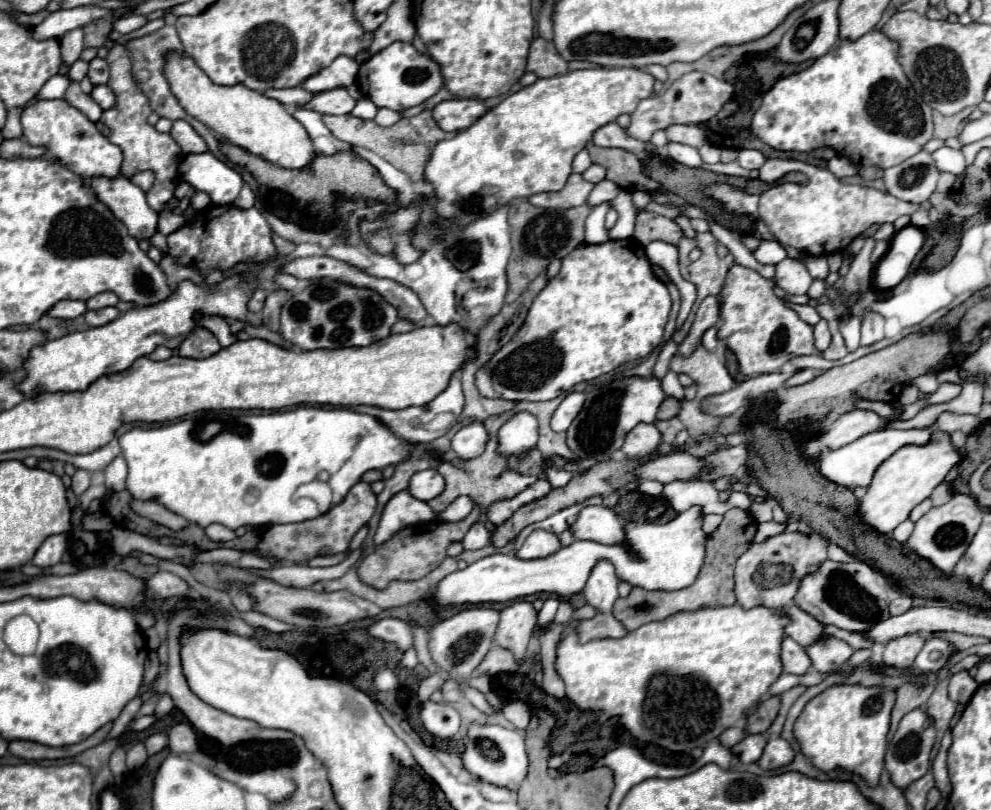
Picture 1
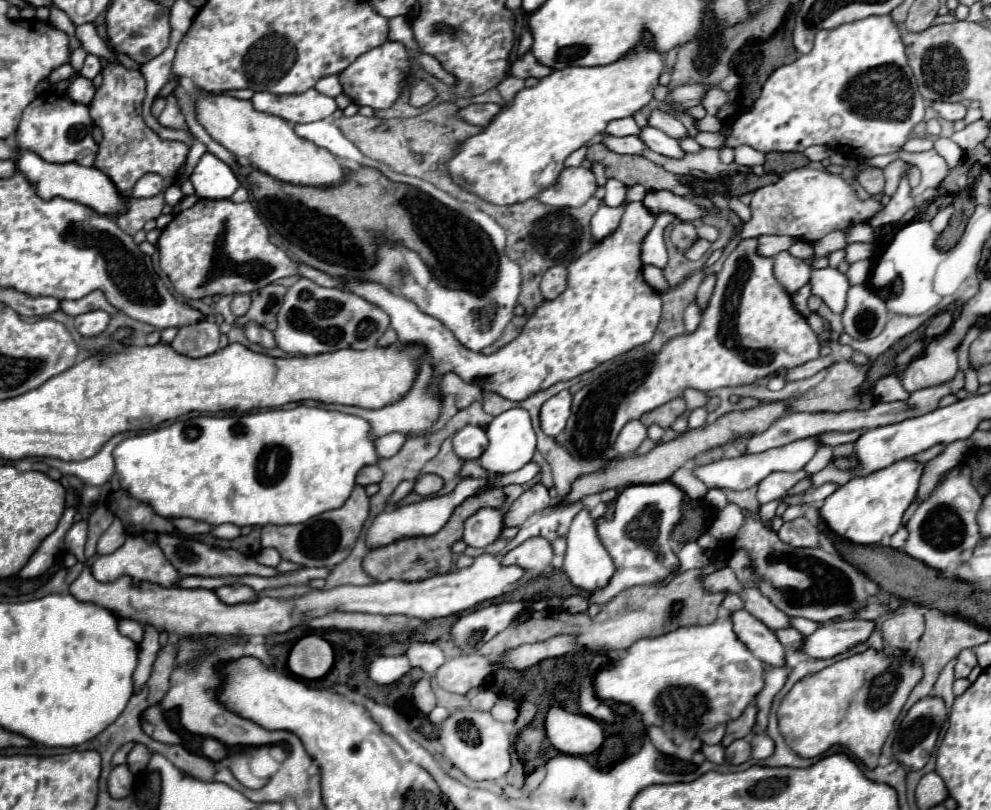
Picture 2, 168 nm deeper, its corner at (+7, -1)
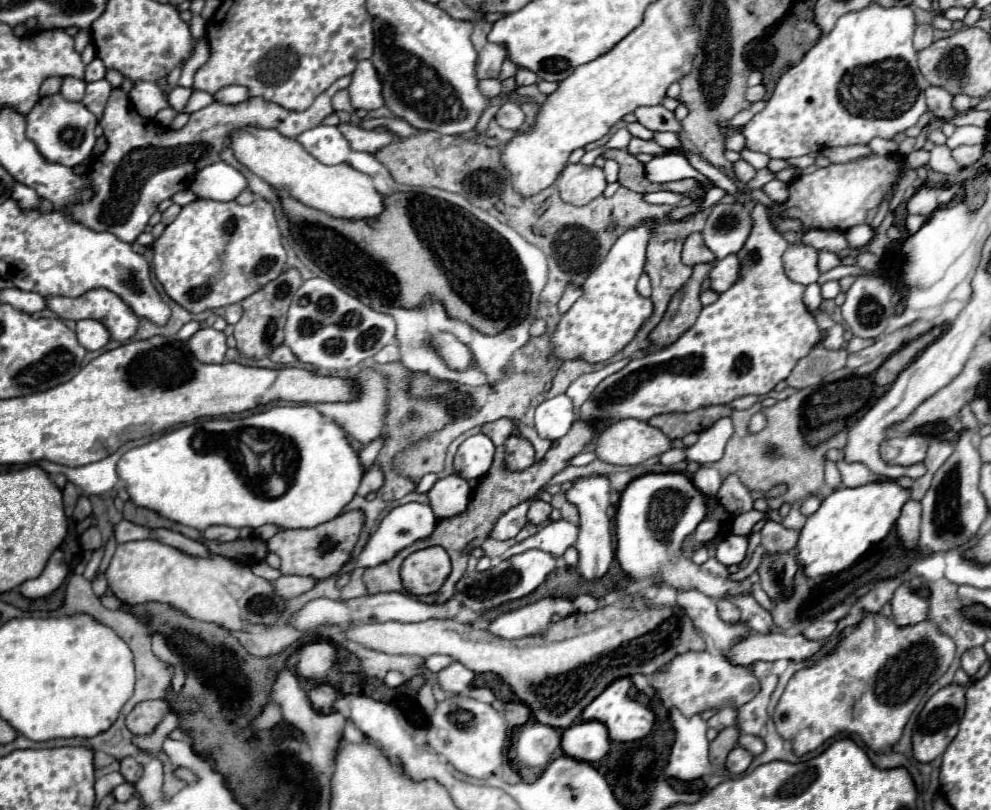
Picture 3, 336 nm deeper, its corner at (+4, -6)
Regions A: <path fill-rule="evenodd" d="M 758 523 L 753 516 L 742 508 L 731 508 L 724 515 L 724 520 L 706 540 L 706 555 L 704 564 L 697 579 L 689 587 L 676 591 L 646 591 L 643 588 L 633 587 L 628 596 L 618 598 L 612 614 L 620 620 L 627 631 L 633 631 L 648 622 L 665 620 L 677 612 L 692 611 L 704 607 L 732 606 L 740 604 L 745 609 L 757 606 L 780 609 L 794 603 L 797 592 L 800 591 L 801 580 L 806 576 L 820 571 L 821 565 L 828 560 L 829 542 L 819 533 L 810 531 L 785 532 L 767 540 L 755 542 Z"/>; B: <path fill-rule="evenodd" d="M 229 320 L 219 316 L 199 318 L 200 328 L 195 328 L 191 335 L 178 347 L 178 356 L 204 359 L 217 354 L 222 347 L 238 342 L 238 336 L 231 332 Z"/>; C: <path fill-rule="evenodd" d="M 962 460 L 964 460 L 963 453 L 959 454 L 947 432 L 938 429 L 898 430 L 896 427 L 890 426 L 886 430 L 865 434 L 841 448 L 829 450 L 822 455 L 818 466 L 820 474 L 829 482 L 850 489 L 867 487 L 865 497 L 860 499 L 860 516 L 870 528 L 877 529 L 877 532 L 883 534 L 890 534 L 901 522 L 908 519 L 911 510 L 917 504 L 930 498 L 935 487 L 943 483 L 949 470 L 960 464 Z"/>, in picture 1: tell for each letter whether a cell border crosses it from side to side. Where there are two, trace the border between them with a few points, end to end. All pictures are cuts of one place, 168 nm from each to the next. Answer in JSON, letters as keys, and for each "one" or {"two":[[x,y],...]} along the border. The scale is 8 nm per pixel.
{"A":{"two":[[754,542],[733,565],[733,588],[736,602]]},"B":{"two":[[200,327],[206,327],[214,335],[221,347]]},"C":{"two":[[932,429],[928,440],[924,443],[903,445],[892,453],[874,471],[868,487]]}}

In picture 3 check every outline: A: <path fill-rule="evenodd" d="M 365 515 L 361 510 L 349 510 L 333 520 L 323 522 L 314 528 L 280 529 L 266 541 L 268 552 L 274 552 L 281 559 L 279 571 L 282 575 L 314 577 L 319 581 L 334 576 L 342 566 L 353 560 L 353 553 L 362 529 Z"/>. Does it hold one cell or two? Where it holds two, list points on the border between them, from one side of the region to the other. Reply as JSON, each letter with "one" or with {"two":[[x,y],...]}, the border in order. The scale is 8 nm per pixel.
{"A":"one"}

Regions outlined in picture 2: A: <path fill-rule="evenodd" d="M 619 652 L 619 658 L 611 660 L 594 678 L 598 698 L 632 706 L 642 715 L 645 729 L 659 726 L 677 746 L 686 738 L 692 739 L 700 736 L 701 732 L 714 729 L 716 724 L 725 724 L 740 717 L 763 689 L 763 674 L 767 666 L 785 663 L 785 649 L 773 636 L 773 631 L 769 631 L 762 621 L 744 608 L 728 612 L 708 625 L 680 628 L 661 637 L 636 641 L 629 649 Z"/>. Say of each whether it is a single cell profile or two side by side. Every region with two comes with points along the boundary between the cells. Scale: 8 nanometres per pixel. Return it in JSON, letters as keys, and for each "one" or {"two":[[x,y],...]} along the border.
{"A":{"two":[[728,614],[735,636],[766,666]]}}

